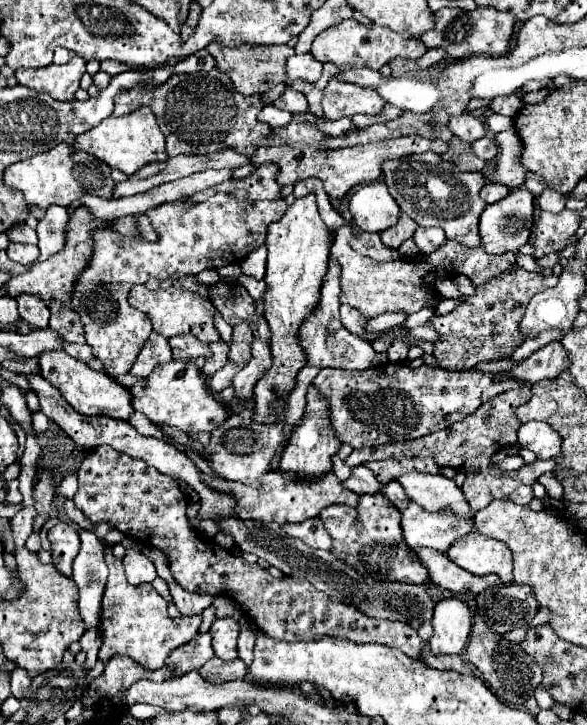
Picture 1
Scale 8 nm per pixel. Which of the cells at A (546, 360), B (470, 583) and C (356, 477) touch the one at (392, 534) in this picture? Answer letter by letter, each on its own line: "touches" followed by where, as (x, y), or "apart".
A: apart
B: touches (422, 563)
C: touches (370, 493)

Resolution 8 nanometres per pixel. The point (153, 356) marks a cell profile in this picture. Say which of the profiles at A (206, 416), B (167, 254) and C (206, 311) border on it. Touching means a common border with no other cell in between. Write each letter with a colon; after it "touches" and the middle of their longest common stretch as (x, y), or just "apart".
A: touches (156, 367)
B: touches (140, 351)
C: touches (160, 334)

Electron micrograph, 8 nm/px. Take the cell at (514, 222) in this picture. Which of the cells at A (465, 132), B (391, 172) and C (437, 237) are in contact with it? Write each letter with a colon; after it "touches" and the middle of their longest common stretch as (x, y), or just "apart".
A: apart
B: touches (478, 225)
C: apart

